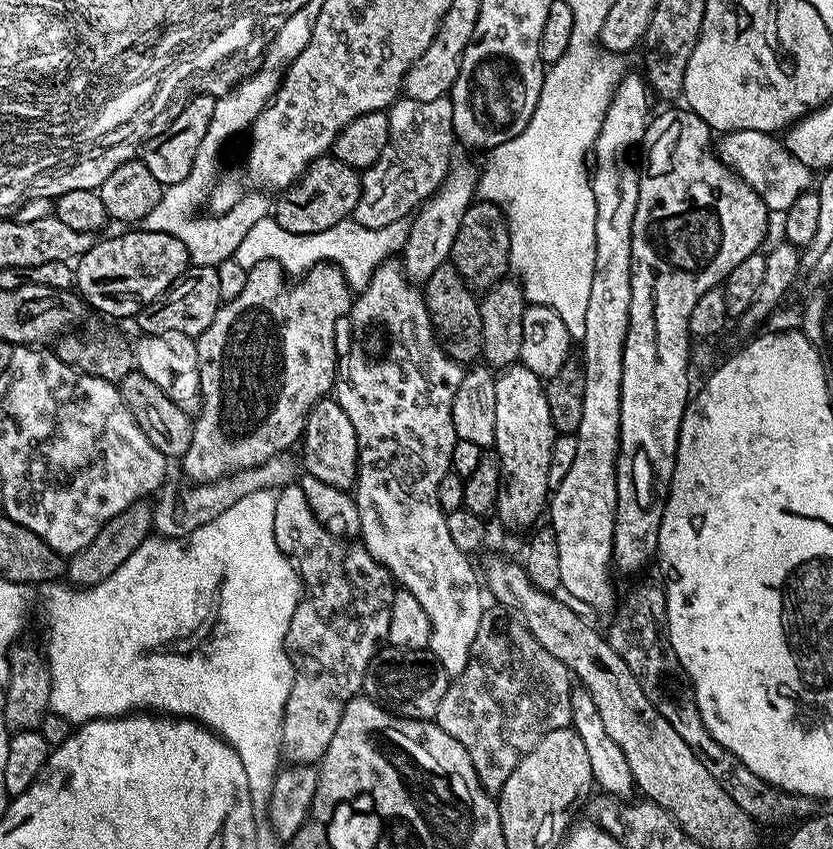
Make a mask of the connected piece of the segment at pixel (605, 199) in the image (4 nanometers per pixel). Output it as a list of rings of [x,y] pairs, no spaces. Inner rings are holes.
[[[625,73],[615,88],[610,106],[602,118],[598,138],[592,144],[590,153],[590,179],[594,190],[594,282],[590,282],[590,302],[586,306],[586,334],[584,347],[584,397],[582,398],[582,422],[574,433],[578,451],[574,453],[574,463],[570,466],[562,486],[558,486],[550,496],[550,527],[558,544],[558,574],[560,588],[573,596],[573,601],[581,600],[600,612],[611,613],[618,595],[612,589],[612,539],[616,521],[616,451],[620,445],[620,383],[622,382],[622,354],[628,333],[630,316],[630,290],[632,289],[632,223],[638,210],[638,190],[641,173],[636,172],[631,152],[637,151],[643,141],[650,111],[648,112],[650,90],[647,81],[639,74]]]

